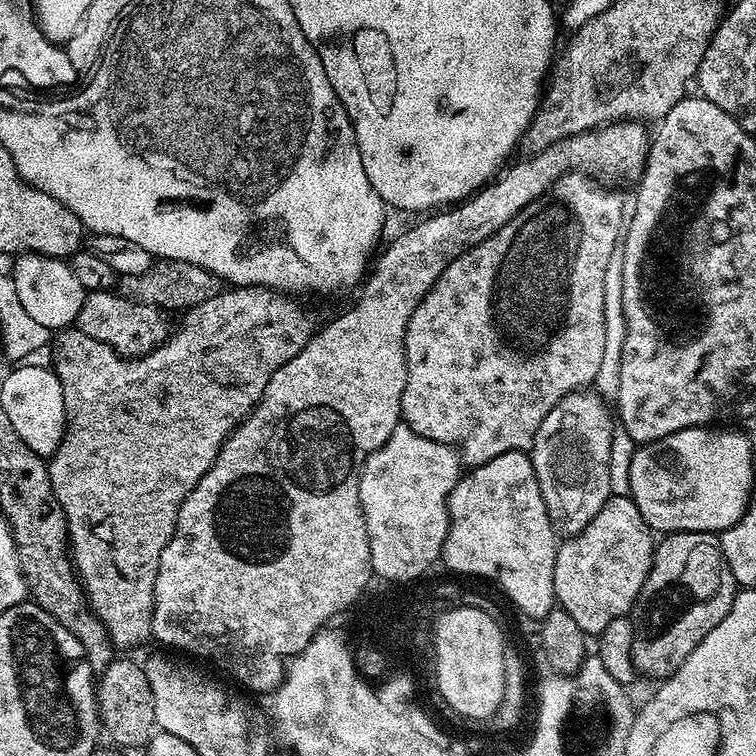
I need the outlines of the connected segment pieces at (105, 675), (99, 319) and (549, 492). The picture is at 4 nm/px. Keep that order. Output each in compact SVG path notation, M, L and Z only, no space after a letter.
M113 658L104 667L103 672L99 673L95 690L103 735L109 736L113 740L109 741L121 749L139 749L147 745L157 725L154 716L154 696L151 694L150 682L147 681L143 667L132 660Z
M105 290L87 293L74 327L82 330L82 334L90 334L90 338L98 338L98 342L106 342L106 346L114 349L119 356L135 358L145 356L168 339L170 323L164 316L167 315L161 309L146 306L141 300L129 300L127 296Z
M595 391L571 392L542 418L542 426L532 438L534 478L538 478L552 529L564 538L578 535L612 495L610 450L614 420L606 405Z

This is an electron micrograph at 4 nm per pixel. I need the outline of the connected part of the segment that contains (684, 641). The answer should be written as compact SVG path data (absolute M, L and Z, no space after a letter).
M669 532L664 540L655 545L652 553L650 574L646 574L646 582L642 582L642 590L636 603L632 605L630 619L632 621L632 661L641 677L649 676L655 682L663 682L673 676L690 658L690 650L730 614L730 606L734 602L738 585L730 574L730 566L720 552L717 537L710 532Z

